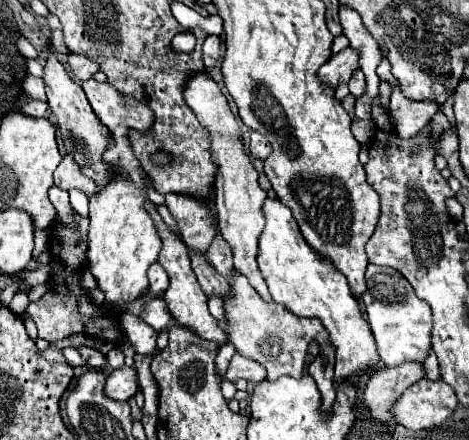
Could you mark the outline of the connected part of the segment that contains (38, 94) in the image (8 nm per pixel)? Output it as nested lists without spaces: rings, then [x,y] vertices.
[[[27,77],[25,79],[25,83],[23,83],[25,87],[25,93],[29,95],[29,97],[33,97],[33,99],[39,99],[39,101],[45,101],[47,99],[47,95],[45,95],[45,85],[43,85],[43,79],[39,79],[39,77]]]

